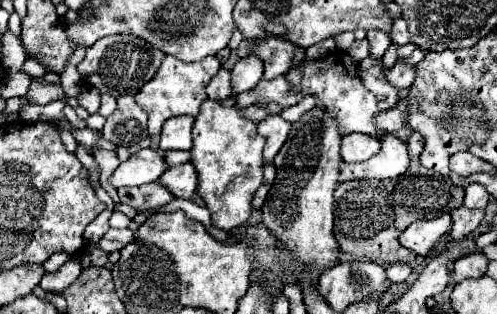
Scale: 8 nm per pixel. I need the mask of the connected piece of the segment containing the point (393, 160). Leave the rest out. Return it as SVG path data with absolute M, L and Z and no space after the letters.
M385 136L381 138L381 152L375 154L371 160L352 164L341 161L339 184L361 178L397 178L407 170L407 166L409 154L405 142L395 136Z

